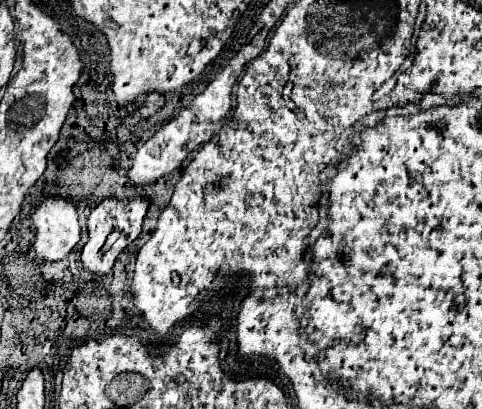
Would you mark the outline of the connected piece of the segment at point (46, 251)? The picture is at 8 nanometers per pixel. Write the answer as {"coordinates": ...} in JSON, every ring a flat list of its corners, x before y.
{"coordinates":[[47,198,47,200,43,200,43,204,37,206,35,212,33,212,33,226,37,228,33,246,35,246,37,256,43,258,43,260,61,260,61,258,65,258,81,238,77,208,75,208,73,202,69,202,65,198]]}

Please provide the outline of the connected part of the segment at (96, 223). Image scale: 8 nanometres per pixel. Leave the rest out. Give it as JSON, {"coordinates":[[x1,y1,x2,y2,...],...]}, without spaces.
{"coordinates":[[135,196,135,198,105,198,87,218,89,228,89,240,81,250,81,260,89,272,95,274,109,274,113,270,115,258,121,254,121,250,131,244,139,234,141,226,149,208,149,200]]}

